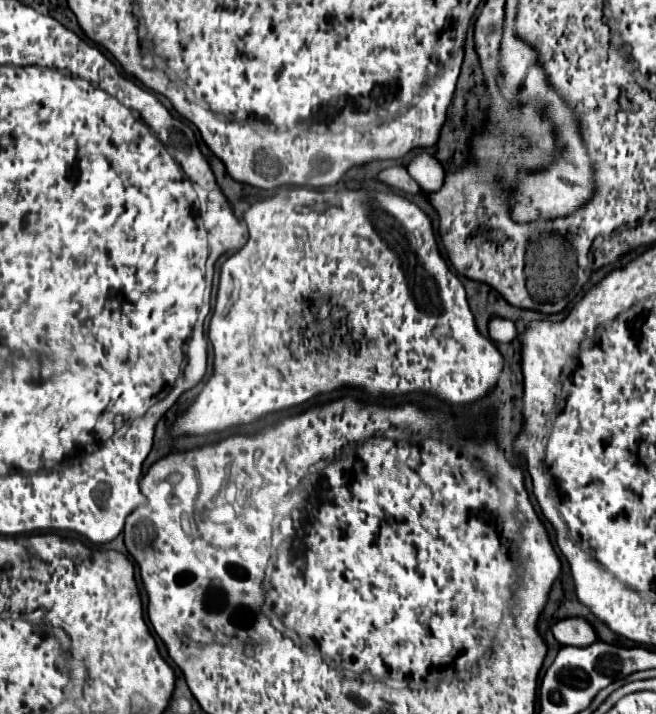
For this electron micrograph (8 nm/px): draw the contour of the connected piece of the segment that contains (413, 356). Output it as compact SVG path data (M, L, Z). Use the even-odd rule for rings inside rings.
M279 188L277 194L263 198L263 200L257 200L253 206L249 206L243 212L243 220L249 228L249 240L237 254L227 258L221 266L215 312L213 312L213 318L209 324L209 340L213 344L213 354L215 354L215 372L207 380L207 384L203 386L203 390L199 392L195 402L185 412L181 412L177 416L177 420L171 424L169 434L173 438L209 436L209 434L219 434L219 432L225 432L225 430L231 430L237 426L253 424L271 412L289 410L293 406L305 404L315 399L319 394L331 392L331 390L341 388L341 386L363 388L373 397L382 394L385 396L403 396L409 392L423 392L423 394L431 394L431 396L435 396L441 402L447 402L451 406L473 404L473 402L485 398L497 386L497 382L503 374L503 368L505 368L505 360L503 360L501 352L497 350L497 346L493 344L493 340L481 336L481 332L477 330L475 318L473 318L469 304L467 304L467 298L465 298L465 288L463 288L461 280L457 278L457 274L451 272L451 268L447 266L447 262L443 260L443 256L439 252L437 234L433 230L433 222L431 222L429 214L425 214L415 202L411 202L411 200L407 200L395 192L365 190L365 188L361 188L361 190L339 190L339 192L333 192L333 190L319 192L319 190L311 190L311 188ZM318 300L324 300L317 312L318 320L331 318L336 321L334 329L330 330L331 332L320 333L312 325L306 324L304 320L311 311L312 303ZM439 314L441 314L441 326L449 328L449 332L447 332L447 336L435 338L433 328L439 324ZM346 342L354 344L359 348L359 352L354 355L354 352L348 349ZM329 344L333 344L337 348L337 352L327 352Z

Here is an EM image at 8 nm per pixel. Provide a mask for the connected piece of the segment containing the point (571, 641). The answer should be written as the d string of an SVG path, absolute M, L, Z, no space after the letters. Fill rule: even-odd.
M565 618L551 626L555 640L561 646L589 646L597 640L597 634L583 618Z

